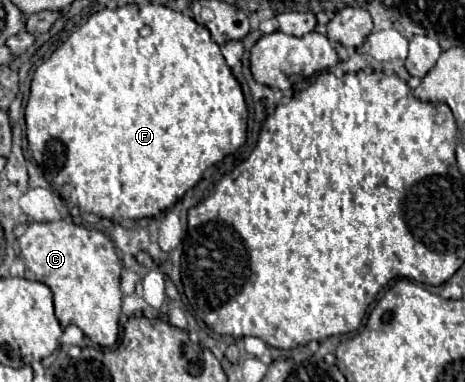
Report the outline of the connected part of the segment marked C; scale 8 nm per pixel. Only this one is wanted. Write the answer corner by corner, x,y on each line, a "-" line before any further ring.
68,219
56,222
30,222
26,232
18,238
20,244
20,258
26,266
26,278
44,282
54,294
54,308
58,322
66,328
70,324
78,326
94,344
108,348
114,346
118,340
120,328
120,306
122,306
122,292
120,292
120,274
122,274
122,260
116,254
114,242
100,230
88,230
82,225
68,222

